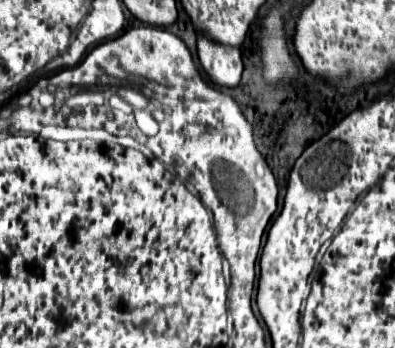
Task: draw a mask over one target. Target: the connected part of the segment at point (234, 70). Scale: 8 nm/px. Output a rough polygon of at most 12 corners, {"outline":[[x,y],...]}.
{"outline":[[198,38],[198,58],[210,82],[236,88],[238,48]]}

